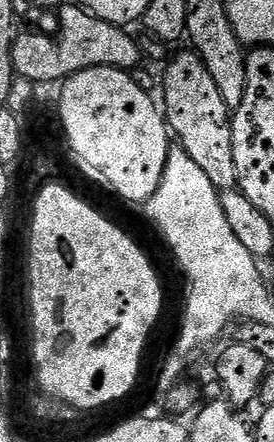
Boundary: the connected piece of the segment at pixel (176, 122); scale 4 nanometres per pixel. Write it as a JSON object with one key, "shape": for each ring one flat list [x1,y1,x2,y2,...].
{"shape":[[186,48,182,54,177,54,169,62,169,67,165,70,165,106,163,102,163,117,172,133,179,141,180,149,187,152,187,156,191,156,191,160,195,160,195,164,199,164,199,168,203,168,203,172,207,175,207,180,211,180,211,184,215,184,215,188,218,192,224,192,226,190,237,189,237,173,235,172,235,152,231,148,231,128,233,123,231,121,231,107,223,100,223,96,219,96,219,88,215,84,215,80,211,80,211,72,207,72,205,62,199,57,192,49]]}

